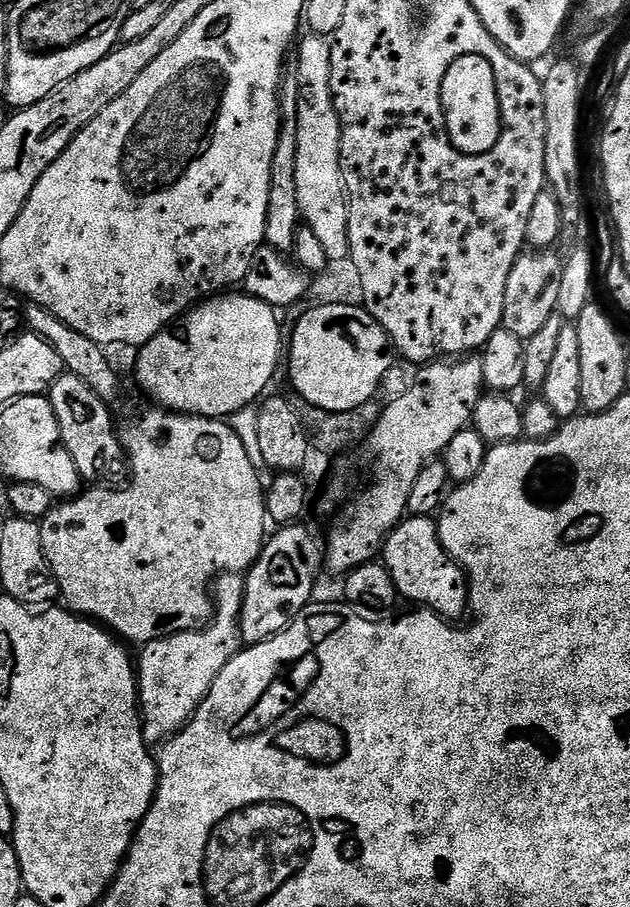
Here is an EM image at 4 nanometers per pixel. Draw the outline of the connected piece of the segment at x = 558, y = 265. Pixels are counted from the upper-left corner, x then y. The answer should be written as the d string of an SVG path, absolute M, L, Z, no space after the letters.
M525 250L514 262L510 279L506 282L506 294L502 306L502 327L510 334L518 334L522 341L534 338L552 316L557 315L558 289L562 286L564 260L556 250Z

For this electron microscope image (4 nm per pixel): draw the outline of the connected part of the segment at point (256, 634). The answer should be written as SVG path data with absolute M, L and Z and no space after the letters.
M304 522L280 526L275 531L267 537L260 557L246 573L239 622L240 639L248 646L276 636L288 627L294 616L313 603L312 591L316 588L320 568L322 572L326 564L326 552L322 547L321 537L319 540Z

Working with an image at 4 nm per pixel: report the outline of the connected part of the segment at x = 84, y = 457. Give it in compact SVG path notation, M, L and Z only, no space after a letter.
M65 374L52 383L50 389L52 409L58 418L60 440L64 448L74 458L74 466L85 481L97 476L100 482L124 482L130 476L130 460L124 451L124 445L117 435L117 425L112 425L112 411L82 378Z

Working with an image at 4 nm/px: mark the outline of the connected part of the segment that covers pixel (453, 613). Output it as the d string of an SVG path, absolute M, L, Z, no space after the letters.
M413 516L401 520L400 525L385 539L382 563L394 578L394 586L401 597L413 600L413 605L437 612L440 617L456 622L469 607L468 578L463 568L449 556L440 541L440 530L432 516Z

